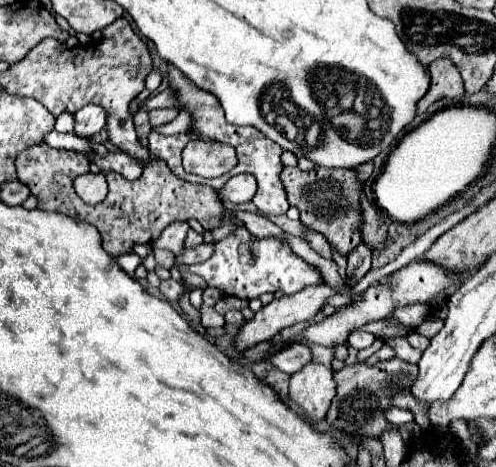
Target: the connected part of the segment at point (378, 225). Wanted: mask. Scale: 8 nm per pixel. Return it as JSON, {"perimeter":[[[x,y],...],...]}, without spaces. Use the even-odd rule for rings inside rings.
{"perimeter":[[[361,192],[361,208],[363,208],[363,228],[361,228],[361,238],[367,242],[371,248],[379,246],[387,238],[387,224],[383,222],[379,210],[367,200],[367,196]]]}

